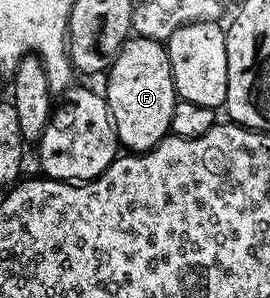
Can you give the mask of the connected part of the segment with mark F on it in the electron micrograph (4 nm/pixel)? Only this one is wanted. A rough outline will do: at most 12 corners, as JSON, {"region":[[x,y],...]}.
{"region":[[132,36],[106,71],[120,147],[153,149],[177,101],[164,43]]}

